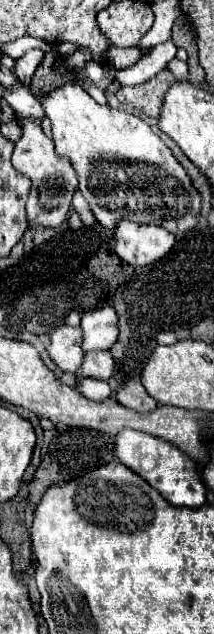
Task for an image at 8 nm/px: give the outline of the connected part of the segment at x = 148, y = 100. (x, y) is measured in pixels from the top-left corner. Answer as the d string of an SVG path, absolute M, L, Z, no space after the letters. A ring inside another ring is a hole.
M165 68L155 78L147 80L145 84L139 84L135 88L125 86L125 88L117 90L117 98L121 102L133 104L135 108L143 110L147 116L155 116L157 118L159 110L161 110L161 104L163 104L163 98L167 94L167 88L173 86L175 82L177 82L177 78L173 76L173 72L169 72Z

